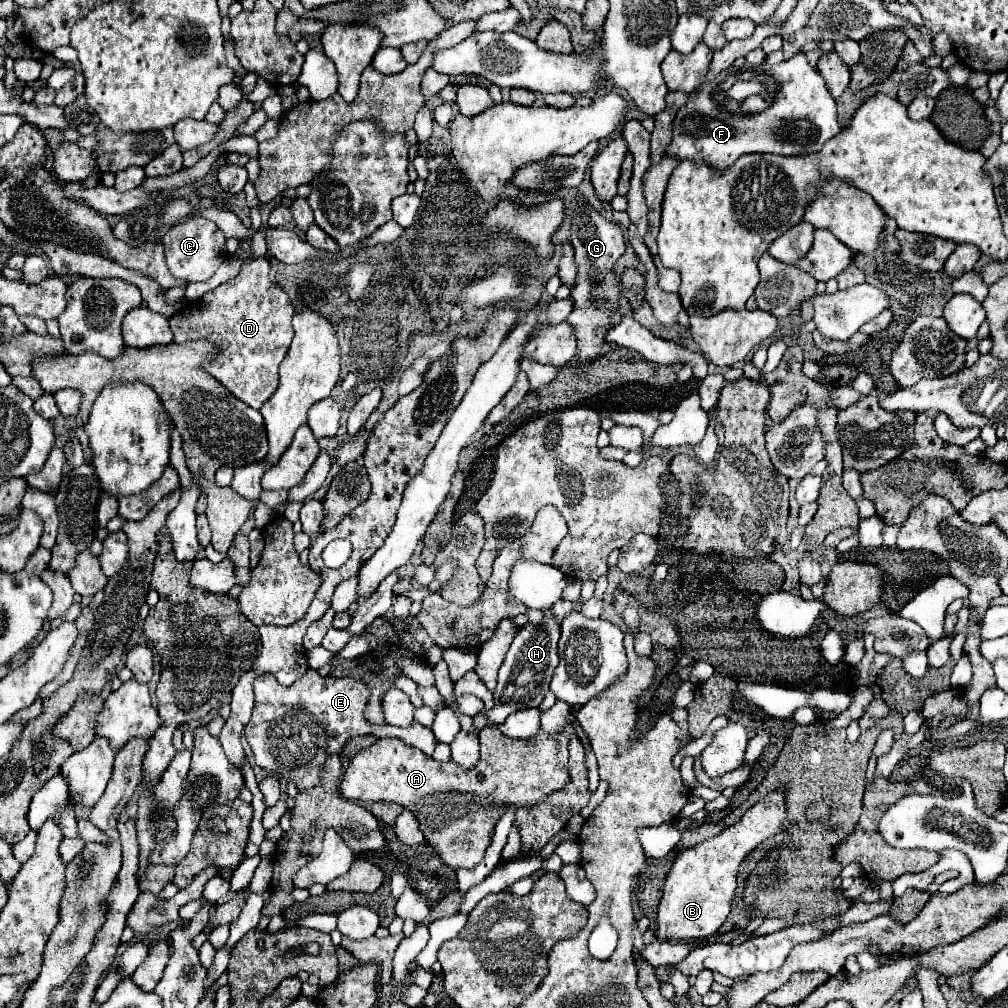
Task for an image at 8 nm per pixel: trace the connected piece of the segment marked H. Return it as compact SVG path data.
M544 609L544 623L534 625L528 623L516 631L516 637L508 649L508 655L498 671L498 685L494 689L494 707L482 709L480 715L494 725L506 721L506 717L514 711L538 707L544 695L548 693L550 677L558 665L558 639L560 639L560 623L556 621L552 609Z

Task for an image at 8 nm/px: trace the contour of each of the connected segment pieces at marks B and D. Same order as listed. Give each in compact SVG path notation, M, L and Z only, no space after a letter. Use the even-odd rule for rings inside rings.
M778 789L770 793L764 803L756 803L754 807L750 807L738 823L724 829L720 835L682 851L666 877L662 901L658 905L658 941L664 943L684 939L706 939L710 935L716 935L716 931L730 913L730 903L736 889L736 875L742 859L758 843L780 833L784 819L784 789Z
M266 257L252 259L242 267L238 277L208 291L170 319L176 343L208 339L218 345L220 357L214 363L204 363L204 369L254 409L260 409L278 389L278 365L294 337L294 305L278 285L268 281L268 273L270 263Z

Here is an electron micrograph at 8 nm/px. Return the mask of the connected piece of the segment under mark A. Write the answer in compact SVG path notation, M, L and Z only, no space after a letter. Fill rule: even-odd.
M490 725L480 731L480 765L472 769L472 773L464 773L460 767L454 765L454 761L438 763L432 757L424 755L416 747L408 747L402 741L396 739L378 739L372 747L362 749L360 753L354 755L350 761L344 781L340 785L340 793L344 789L344 797L352 801L394 801L400 803L402 807L408 807L416 813L420 821L420 829L428 843L432 843L442 857L442 861L452 867L474 867L484 859L484 853L492 841L492 831L502 817L502 807L504 811L514 805L522 809L532 809L536 803L544 801L550 797L554 791L562 789L570 781L568 773L568 745L570 737L576 735L574 725L566 725L558 735L548 735L546 731L538 731L538 735L530 739L512 739L500 733L498 727Z

